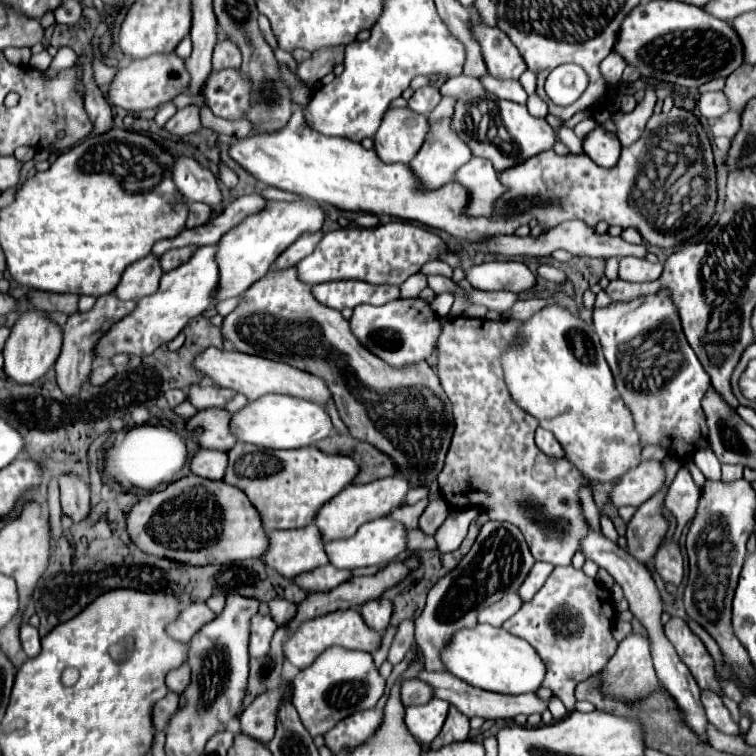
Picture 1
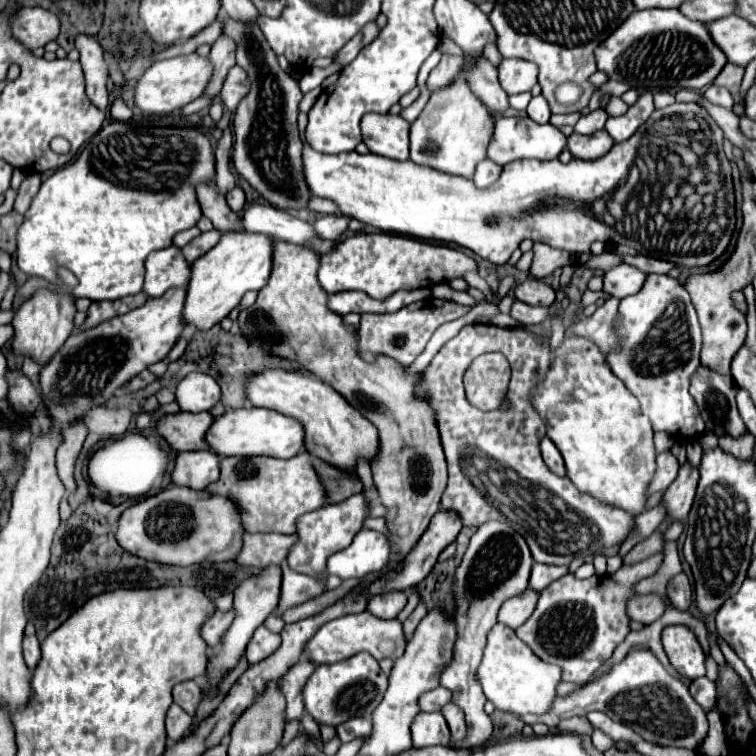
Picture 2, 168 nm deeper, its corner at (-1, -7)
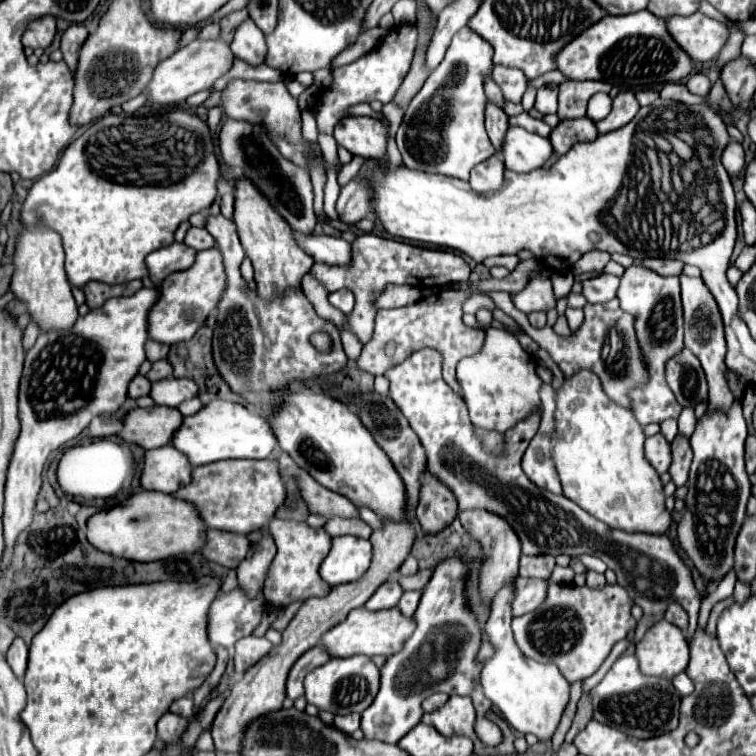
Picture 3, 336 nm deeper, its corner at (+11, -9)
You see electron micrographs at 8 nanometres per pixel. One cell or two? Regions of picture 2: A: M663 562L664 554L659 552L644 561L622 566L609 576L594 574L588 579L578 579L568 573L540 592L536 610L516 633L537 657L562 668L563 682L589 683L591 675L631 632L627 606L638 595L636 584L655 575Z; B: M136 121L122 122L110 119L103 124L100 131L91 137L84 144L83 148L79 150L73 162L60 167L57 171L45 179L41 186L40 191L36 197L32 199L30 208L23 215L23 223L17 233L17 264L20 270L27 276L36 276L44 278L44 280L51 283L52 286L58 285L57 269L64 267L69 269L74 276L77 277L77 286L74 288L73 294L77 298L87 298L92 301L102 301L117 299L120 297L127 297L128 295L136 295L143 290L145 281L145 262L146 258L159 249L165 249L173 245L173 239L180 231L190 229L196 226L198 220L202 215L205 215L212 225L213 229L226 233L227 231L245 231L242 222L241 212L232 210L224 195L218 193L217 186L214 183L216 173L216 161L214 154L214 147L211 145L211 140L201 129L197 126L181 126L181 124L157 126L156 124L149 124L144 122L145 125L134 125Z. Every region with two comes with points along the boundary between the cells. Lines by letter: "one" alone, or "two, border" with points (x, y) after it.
A: one
B: two, border (213, 182), (202, 182), (196, 186), (197, 200), (203, 214)

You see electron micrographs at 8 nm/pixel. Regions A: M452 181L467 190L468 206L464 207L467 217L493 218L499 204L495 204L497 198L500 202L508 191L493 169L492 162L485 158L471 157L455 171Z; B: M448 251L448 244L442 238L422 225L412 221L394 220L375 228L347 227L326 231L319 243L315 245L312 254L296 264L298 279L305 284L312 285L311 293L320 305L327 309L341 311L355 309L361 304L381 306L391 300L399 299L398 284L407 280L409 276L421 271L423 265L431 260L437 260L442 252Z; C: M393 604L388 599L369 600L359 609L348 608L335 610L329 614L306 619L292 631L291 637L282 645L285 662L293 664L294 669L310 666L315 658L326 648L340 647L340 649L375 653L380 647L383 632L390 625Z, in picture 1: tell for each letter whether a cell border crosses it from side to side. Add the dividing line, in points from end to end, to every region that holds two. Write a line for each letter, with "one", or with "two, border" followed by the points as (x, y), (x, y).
A: one
B: two, border (312, 285), (334, 279), (360, 279), (372, 283), (390, 283), (397, 286)
C: two, border (359, 609), (362, 620), (372, 629), (382, 633)

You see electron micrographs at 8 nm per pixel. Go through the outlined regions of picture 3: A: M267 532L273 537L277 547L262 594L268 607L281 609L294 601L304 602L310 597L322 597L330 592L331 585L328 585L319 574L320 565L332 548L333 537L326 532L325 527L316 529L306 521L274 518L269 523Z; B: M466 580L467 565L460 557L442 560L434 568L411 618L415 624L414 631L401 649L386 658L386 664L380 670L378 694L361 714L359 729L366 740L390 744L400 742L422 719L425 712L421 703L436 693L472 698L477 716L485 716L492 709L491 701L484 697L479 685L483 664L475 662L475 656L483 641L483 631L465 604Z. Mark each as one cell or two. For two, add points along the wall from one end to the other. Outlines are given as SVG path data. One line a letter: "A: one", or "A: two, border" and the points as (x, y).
A: one
B: one

